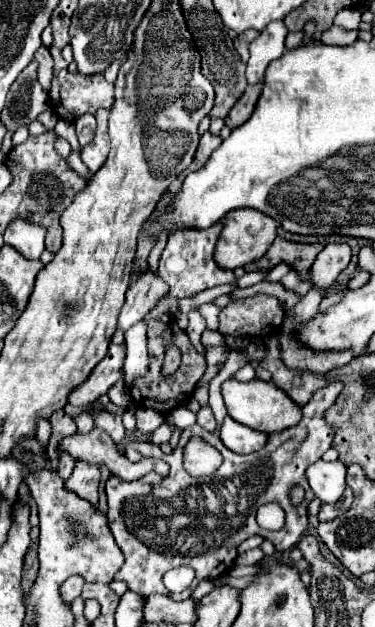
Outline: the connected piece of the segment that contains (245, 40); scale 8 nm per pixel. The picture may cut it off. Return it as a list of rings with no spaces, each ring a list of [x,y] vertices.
[[[249,30],[249,32],[243,32],[243,34],[239,34],[239,36],[235,38],[235,50],[239,52],[239,56],[241,56],[243,62],[249,60],[249,44],[251,44],[251,40],[257,38],[257,36],[259,36],[257,30]]]

